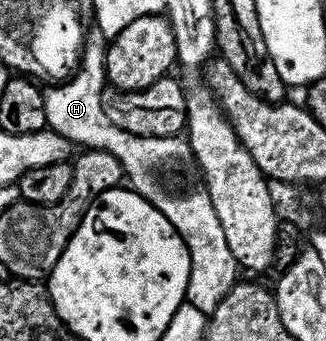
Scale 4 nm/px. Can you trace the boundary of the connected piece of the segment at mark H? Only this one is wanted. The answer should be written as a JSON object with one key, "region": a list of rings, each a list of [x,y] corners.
{"region":[[[93,25],[88,28],[84,36],[80,64],[73,77],[44,92],[47,124],[72,144],[79,143],[85,149],[107,150],[110,155],[117,157],[118,163],[123,167],[124,176],[129,177],[130,190],[148,199],[161,213],[165,213],[165,217],[169,217],[173,229],[177,229],[191,254],[186,302],[197,305],[203,315],[210,316],[211,312],[217,309],[221,297],[225,297],[225,293],[229,293],[229,289],[233,289],[233,285],[240,278],[239,262],[235,260],[233,253],[229,253],[229,245],[225,242],[225,229],[221,229],[221,221],[213,209],[206,189],[178,195],[177,192],[170,191],[159,176],[159,171],[163,171],[165,178],[171,179],[174,175],[187,175],[196,170],[191,146],[186,138],[141,137],[118,129],[117,125],[113,125],[109,117],[106,117],[102,95],[107,85],[105,55],[108,44],[108,38],[101,33],[99,27]]]}

